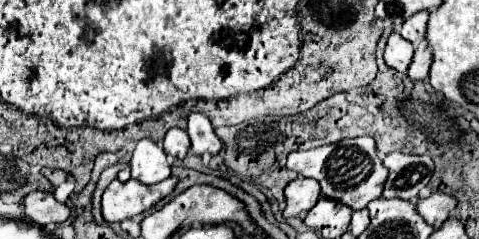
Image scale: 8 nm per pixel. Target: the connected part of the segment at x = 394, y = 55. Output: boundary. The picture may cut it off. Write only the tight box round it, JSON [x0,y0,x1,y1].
[383,30,413,72]

